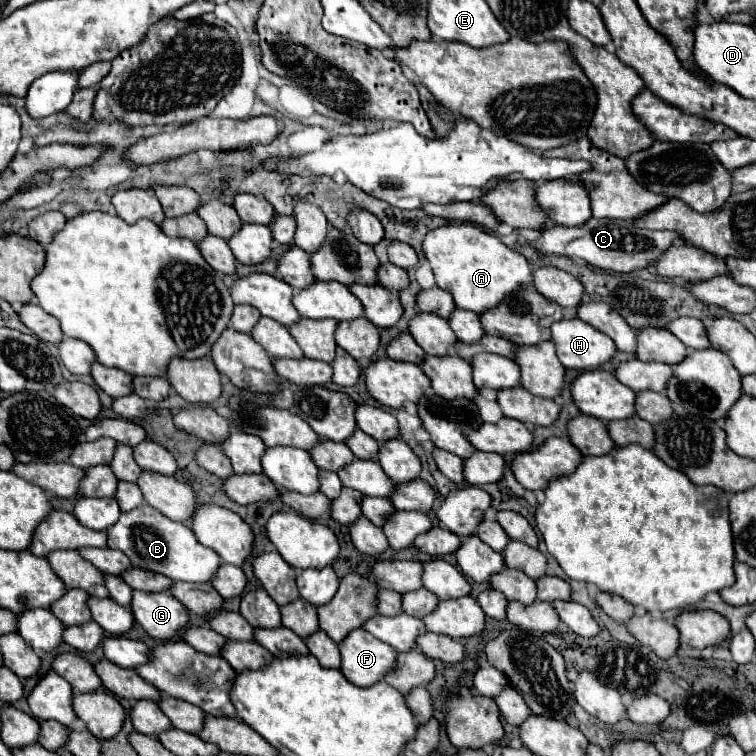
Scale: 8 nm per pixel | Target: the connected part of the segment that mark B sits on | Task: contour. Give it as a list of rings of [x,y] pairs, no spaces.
[[[147,503],[129,513],[121,513],[115,527],[107,531],[107,537],[109,549],[123,551],[135,567],[161,573],[173,581],[209,583],[215,579],[221,567],[221,557],[213,549],[201,545],[191,527],[171,521]]]

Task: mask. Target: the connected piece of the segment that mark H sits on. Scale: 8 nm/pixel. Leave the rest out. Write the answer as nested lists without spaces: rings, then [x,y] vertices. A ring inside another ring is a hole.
[[[579,317],[557,321],[551,327],[551,333],[557,357],[567,369],[591,371],[611,361],[617,353],[611,337],[595,331]]]

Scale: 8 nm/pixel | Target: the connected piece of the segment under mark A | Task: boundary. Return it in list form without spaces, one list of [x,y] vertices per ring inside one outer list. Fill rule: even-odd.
[[[445,225],[431,231],[423,241],[423,251],[431,263],[437,285],[453,295],[459,309],[477,315],[499,307],[509,295],[523,287],[535,287],[533,269],[527,259],[503,245],[495,235],[473,225]]]

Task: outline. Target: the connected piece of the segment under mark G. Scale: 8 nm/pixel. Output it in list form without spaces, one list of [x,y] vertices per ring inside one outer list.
[[[135,591],[131,613],[151,637],[161,641],[175,639],[189,625],[189,611],[171,593]]]

